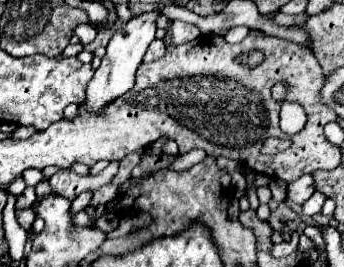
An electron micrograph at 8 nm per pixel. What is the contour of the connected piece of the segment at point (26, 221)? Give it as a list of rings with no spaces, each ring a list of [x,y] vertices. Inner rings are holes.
[[[28,208],[28,210],[22,210],[22,212],[18,212],[16,216],[18,216],[18,222],[20,222],[20,226],[22,226],[26,232],[30,232],[30,230],[34,228],[36,214],[34,214],[34,210],[32,210],[32,208]]]

